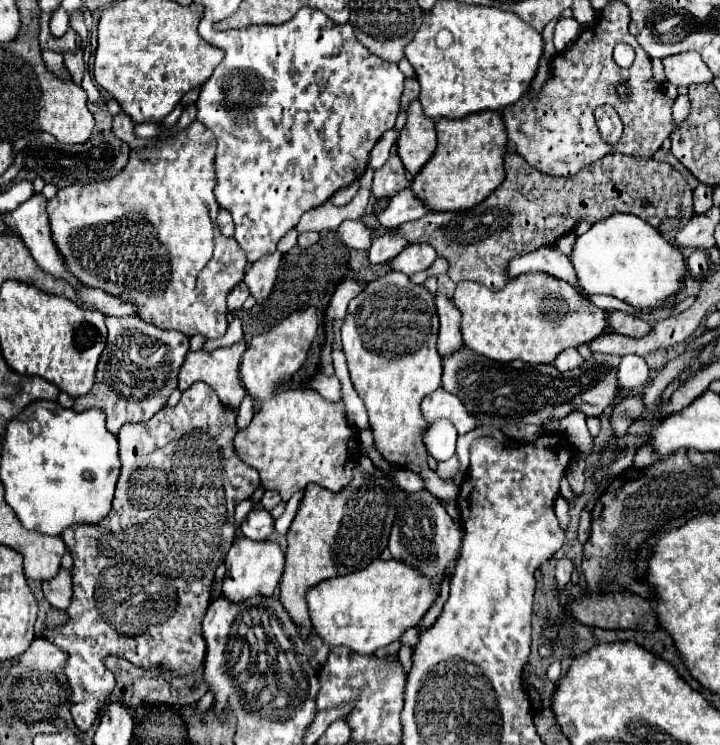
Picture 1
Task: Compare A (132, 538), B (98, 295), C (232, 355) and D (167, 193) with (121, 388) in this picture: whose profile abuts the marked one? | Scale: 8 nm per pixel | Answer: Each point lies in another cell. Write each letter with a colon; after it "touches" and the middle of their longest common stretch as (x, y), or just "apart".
A: touches (140, 422)
B: touches (121, 316)
C: touches (179, 369)
D: touches (163, 328)

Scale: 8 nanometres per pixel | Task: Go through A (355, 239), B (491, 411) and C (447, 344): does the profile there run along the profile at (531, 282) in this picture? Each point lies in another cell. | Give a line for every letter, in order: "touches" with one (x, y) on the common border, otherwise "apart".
A: apart
B: touches (479, 353)
C: touches (459, 321)

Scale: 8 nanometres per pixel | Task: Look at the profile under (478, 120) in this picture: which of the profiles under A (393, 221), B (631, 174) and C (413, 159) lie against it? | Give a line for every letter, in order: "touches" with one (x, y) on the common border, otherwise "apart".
A: touches (419, 198)
B: touches (484, 198)
C: touches (434, 150)

